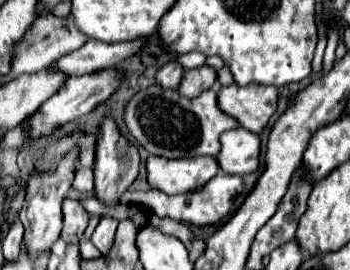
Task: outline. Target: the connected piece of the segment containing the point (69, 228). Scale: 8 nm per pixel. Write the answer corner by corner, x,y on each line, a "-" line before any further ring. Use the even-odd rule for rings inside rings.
63,199
63,231
61,239
67,243
69,239
81,239
89,221
89,213
83,209
81,201
77,199

